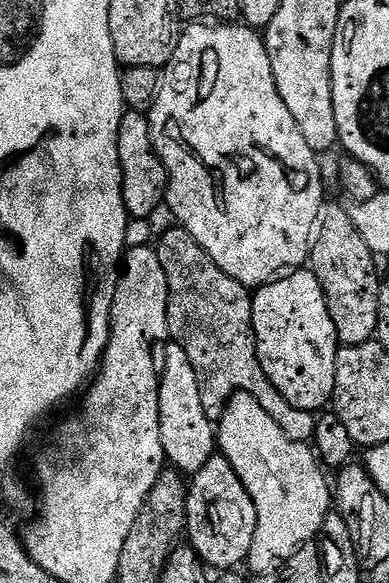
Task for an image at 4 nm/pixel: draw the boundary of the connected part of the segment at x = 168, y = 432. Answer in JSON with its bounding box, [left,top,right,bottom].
[159,344,218,476]

